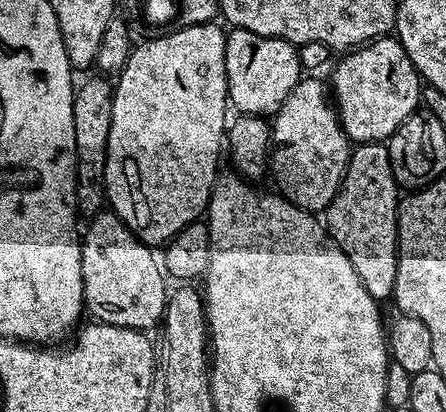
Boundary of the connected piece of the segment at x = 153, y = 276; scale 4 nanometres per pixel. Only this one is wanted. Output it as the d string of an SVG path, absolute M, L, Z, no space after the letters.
M102 210L97 213L96 216L92 217L88 221L89 229L84 229L83 239L81 240L81 273L83 274L83 290L85 291L85 307L87 309L88 315L94 321L100 322L102 324L110 324L111 326L123 326L124 328L140 328L142 330L150 330L158 323L162 323L165 306L167 303L167 288L165 292L165 280L167 281L166 273L163 271L162 265L159 263L158 257L157 260L153 257L154 249L150 245L143 243L140 238L131 231L124 222L118 218L116 212L112 210Z

